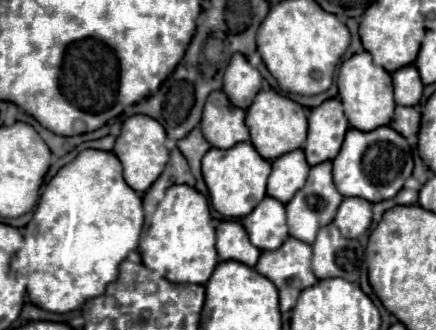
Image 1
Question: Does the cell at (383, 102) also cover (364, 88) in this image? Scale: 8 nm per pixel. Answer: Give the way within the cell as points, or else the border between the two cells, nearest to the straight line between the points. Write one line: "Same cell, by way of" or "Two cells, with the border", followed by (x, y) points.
Same cell, by way of (379, 104)

